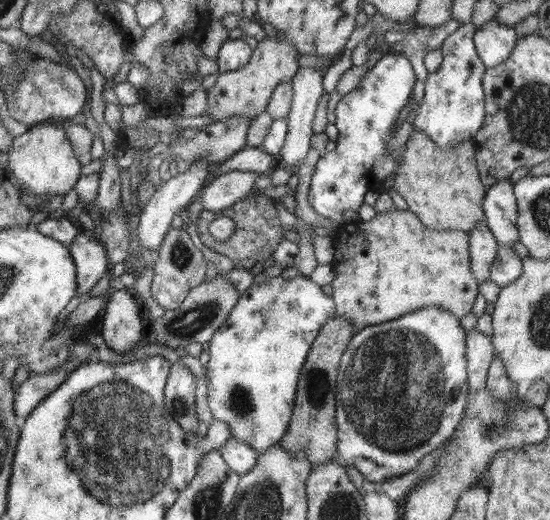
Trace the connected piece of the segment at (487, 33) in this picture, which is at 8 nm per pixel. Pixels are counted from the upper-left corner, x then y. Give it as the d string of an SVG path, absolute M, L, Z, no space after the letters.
M489 20L475 30L473 41L485 68L498 66L514 50L518 38L513 27Z

